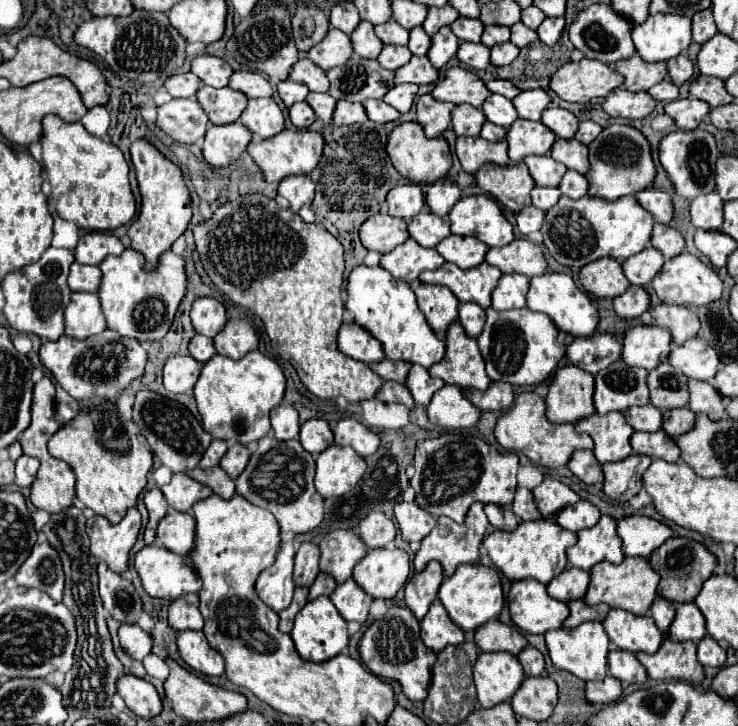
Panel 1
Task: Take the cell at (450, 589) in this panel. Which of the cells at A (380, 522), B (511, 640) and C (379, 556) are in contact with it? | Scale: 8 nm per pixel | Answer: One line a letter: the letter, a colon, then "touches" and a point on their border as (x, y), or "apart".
A: apart
B: touches (483, 624)
C: apart

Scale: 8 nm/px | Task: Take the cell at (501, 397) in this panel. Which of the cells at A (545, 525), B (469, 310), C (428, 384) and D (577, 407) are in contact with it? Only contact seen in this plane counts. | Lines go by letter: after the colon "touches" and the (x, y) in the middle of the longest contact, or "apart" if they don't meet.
A: apart
B: apart
C: apart
D: apart

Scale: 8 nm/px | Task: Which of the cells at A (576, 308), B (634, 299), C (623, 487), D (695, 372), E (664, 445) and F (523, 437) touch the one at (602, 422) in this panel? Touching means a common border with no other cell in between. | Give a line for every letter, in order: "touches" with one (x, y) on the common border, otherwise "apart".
A: apart
B: apart
C: touches (617, 461)
D: apart
E: touches (630, 443)
F: touches (585, 433)

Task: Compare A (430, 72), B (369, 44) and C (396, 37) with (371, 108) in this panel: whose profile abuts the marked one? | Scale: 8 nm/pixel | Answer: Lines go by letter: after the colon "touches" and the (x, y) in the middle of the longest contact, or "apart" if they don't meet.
A: apart
B: apart
C: apart

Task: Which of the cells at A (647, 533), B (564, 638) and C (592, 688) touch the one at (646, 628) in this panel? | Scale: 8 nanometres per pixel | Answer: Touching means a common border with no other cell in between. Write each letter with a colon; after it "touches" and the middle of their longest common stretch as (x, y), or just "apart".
A: apart
B: touches (606, 634)
C: apart

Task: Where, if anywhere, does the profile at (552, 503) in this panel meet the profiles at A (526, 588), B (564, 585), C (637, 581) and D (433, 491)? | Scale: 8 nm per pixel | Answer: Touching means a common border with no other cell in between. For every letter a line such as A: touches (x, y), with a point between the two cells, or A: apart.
A: apart
B: apart
C: apart
D: touches (536, 504)

